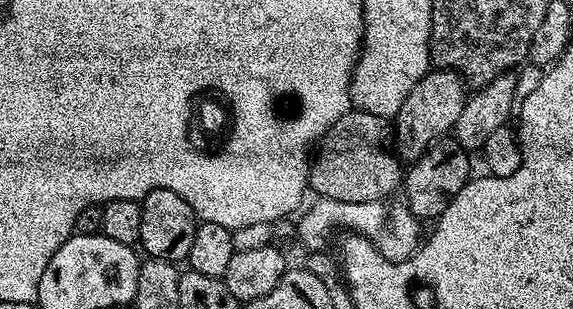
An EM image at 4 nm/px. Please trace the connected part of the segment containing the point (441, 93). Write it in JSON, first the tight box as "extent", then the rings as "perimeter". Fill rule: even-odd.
{"extent":[394,68,466,162],"perimeter":[[[433,68],[414,83],[414,91],[406,95],[394,118],[394,145],[405,162],[418,160],[434,142],[447,138],[455,130],[466,100],[464,89],[466,85],[460,74],[450,69]]]}

